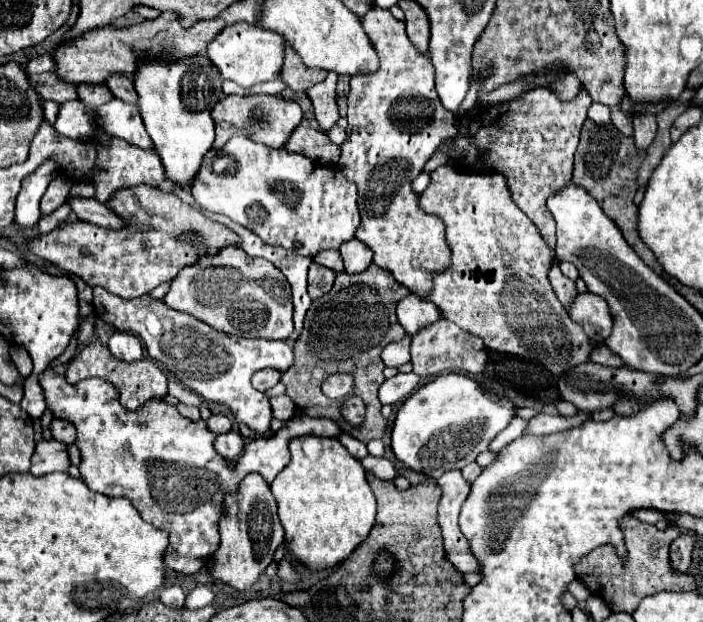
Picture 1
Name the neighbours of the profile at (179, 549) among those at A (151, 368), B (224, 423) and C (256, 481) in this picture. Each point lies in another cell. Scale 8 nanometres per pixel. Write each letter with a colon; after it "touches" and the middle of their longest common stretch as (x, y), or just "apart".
A: touches (116, 389)
B: touches (209, 429)
C: touches (221, 504)

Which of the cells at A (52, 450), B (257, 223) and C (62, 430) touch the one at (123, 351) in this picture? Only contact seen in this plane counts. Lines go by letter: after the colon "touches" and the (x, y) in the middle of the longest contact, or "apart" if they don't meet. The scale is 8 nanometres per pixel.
A: apart
B: apart
C: apart

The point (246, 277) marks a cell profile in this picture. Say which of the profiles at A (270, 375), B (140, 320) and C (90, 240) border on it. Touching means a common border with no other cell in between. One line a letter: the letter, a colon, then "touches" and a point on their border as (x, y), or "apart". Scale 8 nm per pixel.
A: apart
B: touches (219, 329)
C: touches (203, 257)

